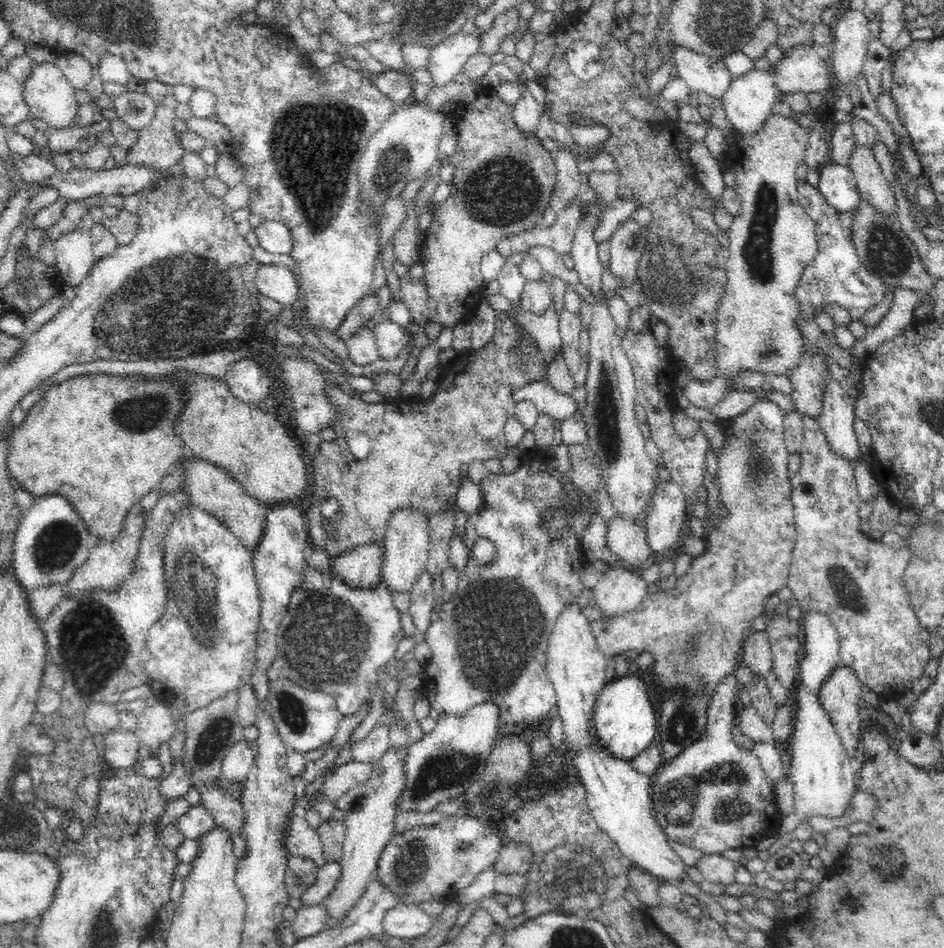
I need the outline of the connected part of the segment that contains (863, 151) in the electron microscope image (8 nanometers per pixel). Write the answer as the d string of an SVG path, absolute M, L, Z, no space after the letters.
M858 144L852 152L849 168L854 174L861 199L886 217L895 215L897 201L894 190L882 175L872 149Z

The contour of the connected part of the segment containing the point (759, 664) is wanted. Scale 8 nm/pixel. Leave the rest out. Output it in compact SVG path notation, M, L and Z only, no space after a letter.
M752 631L744 640L741 658L754 676L766 677L773 668L773 653L765 631Z

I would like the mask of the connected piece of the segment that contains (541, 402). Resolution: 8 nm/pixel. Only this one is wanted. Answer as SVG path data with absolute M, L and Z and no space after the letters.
M547 379L525 384L512 391L514 402L530 401L541 413L546 413L554 420L562 422L573 417L585 404L577 405L570 394L556 392Z

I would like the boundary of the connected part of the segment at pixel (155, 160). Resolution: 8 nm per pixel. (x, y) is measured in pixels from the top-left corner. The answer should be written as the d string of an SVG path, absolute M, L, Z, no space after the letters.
M169 93L157 106L151 123L140 130L138 142L127 152L130 165L140 165L167 174L174 164L181 162L185 150L173 129L177 104L174 95Z

